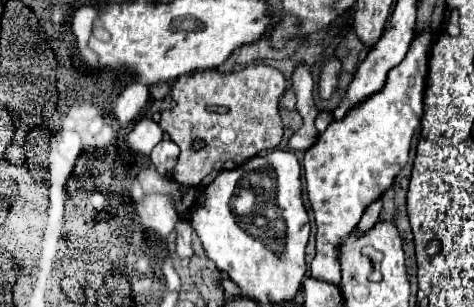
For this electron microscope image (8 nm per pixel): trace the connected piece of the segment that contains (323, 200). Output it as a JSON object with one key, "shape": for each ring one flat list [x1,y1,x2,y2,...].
{"shape":[[426,28,410,44,406,58,390,70,382,90,354,106,346,118,334,120,326,132,318,136,316,144,306,150,302,166,306,174,308,200,316,218,316,256,310,264,312,278,332,284,340,282,336,246,356,228,366,206,392,186,394,176,408,162,414,130,424,116,424,90,432,44,434,32]]}

